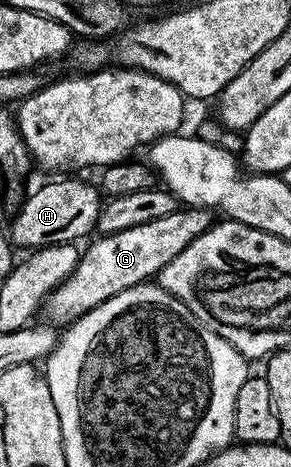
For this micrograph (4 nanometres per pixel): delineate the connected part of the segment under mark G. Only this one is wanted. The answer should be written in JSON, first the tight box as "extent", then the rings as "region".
{"extent":[43,207,214,326],"region":[[[179,207],[171,215],[163,215],[163,219],[151,219],[151,223],[127,227],[127,231],[106,233],[98,236],[98,241],[90,240],[90,245],[78,256],[75,271],[71,271],[68,279],[49,293],[43,313],[50,317],[48,320],[54,326],[68,326],[99,303],[119,295],[119,291],[127,291],[127,287],[144,285],[156,278],[161,269],[183,251],[183,247],[190,245],[214,221],[214,214],[208,209]]]}

